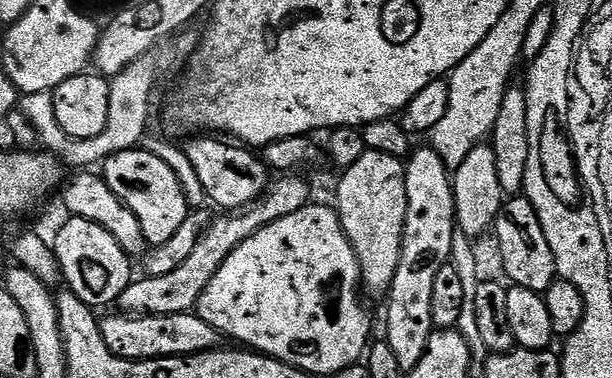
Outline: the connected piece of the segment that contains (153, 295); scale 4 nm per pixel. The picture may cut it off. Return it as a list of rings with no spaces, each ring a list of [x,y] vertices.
[[[282,176],[274,185],[272,182],[265,192],[244,211],[221,215],[218,221],[217,218],[210,220],[209,228],[205,230],[199,243],[195,243],[195,251],[191,251],[189,258],[176,271],[171,271],[171,275],[134,280],[124,289],[119,298],[120,312],[125,315],[162,317],[196,310],[199,295],[203,295],[207,283],[215,279],[215,271],[219,271],[223,259],[227,259],[227,255],[231,255],[231,251],[235,251],[239,243],[251,239],[251,235],[255,235],[263,227],[273,225],[287,215],[295,215],[295,211],[310,204],[309,189],[297,177],[300,176]]]

